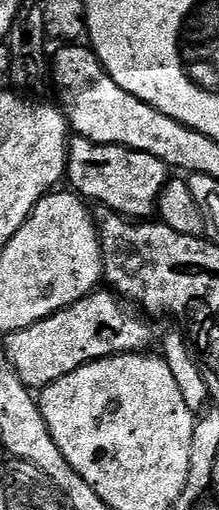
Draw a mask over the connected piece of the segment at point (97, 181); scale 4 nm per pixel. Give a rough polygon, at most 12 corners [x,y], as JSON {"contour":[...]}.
{"contour":[[75,135],[66,180],[128,219],[156,212],[161,159]]}

